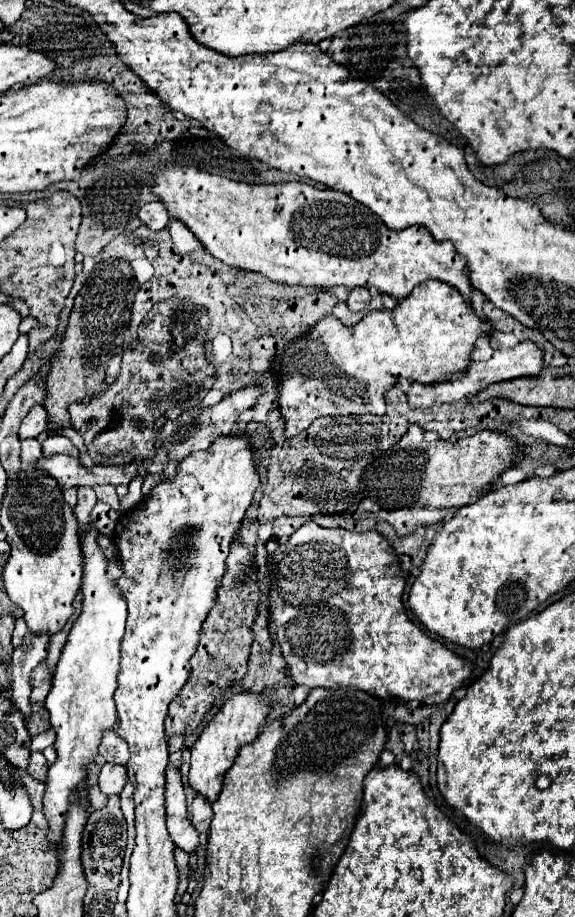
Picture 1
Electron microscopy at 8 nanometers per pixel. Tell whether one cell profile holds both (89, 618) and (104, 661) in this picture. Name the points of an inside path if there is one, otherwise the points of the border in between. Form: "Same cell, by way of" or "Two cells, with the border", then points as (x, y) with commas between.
Same cell, by way of (101, 640)

